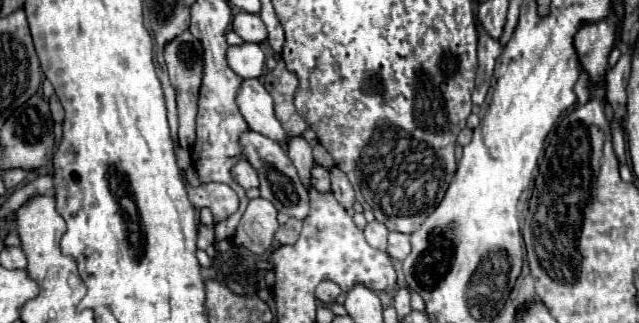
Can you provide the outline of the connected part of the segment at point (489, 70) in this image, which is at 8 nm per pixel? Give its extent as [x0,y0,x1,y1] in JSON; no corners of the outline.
[473,23,503,105]

